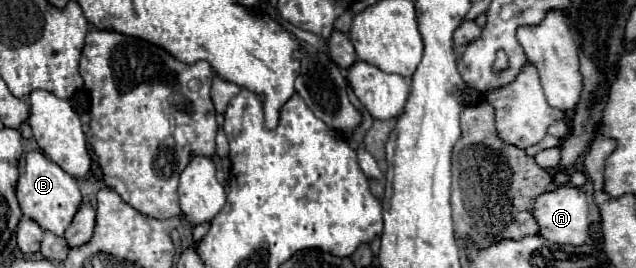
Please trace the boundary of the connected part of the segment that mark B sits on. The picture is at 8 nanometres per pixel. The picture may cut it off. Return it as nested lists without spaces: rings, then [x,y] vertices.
[[[29,152],[25,156],[25,170],[17,182],[17,200],[23,216],[35,220],[43,230],[53,232],[55,236],[65,234],[83,202],[77,180],[53,164],[43,152]]]

